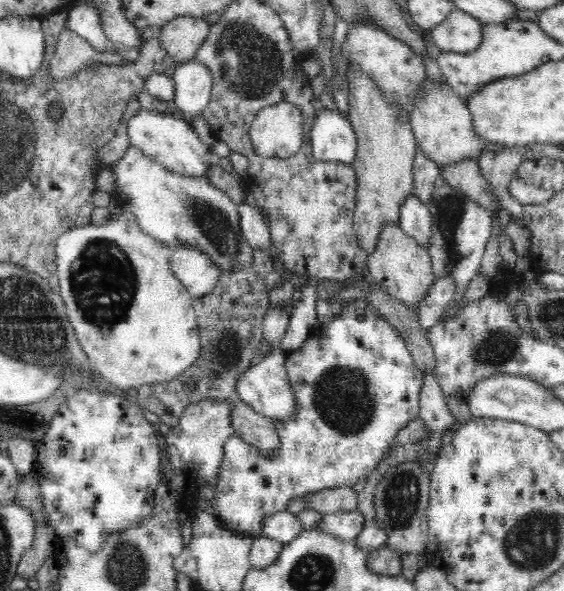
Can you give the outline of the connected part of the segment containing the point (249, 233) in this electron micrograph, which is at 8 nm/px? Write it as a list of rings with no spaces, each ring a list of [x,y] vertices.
[[[245,202],[237,207],[240,215],[240,230],[244,238],[253,249],[270,252],[273,244],[264,212],[258,206],[250,206]]]

